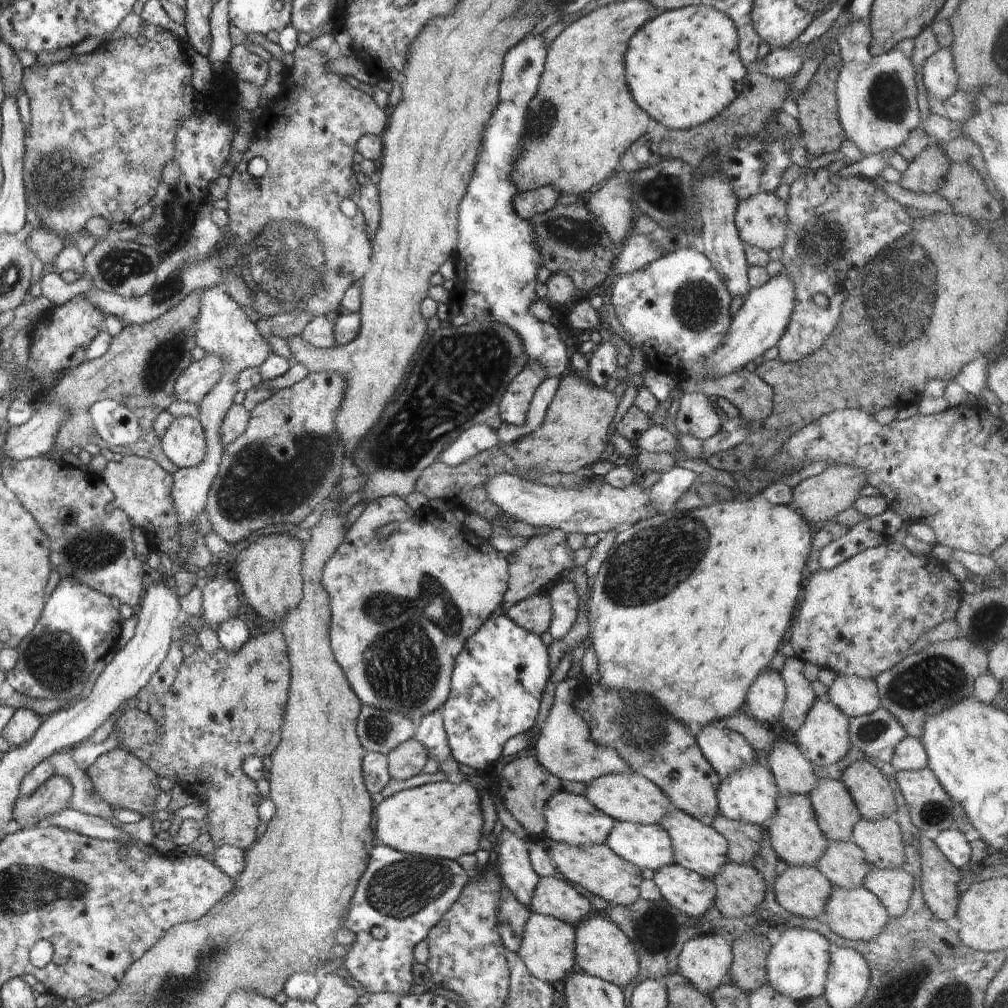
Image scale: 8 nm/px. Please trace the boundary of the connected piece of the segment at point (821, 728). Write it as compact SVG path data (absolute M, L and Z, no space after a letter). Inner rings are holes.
M818 702L812 706L807 714L803 726L796 731L796 745L803 756L812 762L814 767L822 768L823 765L834 764L849 752L852 744L849 740L849 719L831 702Z

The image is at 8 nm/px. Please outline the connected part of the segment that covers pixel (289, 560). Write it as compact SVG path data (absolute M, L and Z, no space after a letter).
M286 534L258 538L248 548L244 548L232 563L232 578L242 586L248 604L261 616L262 620L282 623L285 613L294 609L303 598L301 578L301 557L304 542Z

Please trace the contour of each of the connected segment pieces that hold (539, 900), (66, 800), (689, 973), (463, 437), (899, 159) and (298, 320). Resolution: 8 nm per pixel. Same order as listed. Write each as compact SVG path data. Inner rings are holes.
M540 877L529 903L531 913L547 915L572 926L593 914L591 903L565 879Z
M54 774L48 778L31 796L19 800L14 818L21 828L38 826L47 822L49 815L70 808L74 788L67 777Z
M716 932L694 936L683 946L677 959L677 972L684 976L699 992L710 995L721 983L729 982L728 970L733 962L731 945Z
M482 424L473 425L464 430L456 440L452 440L438 460L448 468L464 465L466 460L471 460L476 454L498 446L500 436L496 431Z
M871 154L862 157L860 161L844 167L840 174L842 176L864 176L868 179L876 179L886 167L893 167L900 173L904 173L908 167L908 162L900 154L894 156L884 156L884 154Z
M309 313L280 314L276 317L262 317L257 322L258 333L268 342L269 339L282 338L284 341L299 336L314 316Z

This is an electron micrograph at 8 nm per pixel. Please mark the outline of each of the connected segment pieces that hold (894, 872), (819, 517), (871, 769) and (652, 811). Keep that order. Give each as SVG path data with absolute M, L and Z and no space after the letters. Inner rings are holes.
M872 866L868 875L864 878L862 887L872 892L872 895L880 900L890 918L900 917L906 911L912 895L913 883L914 878L906 870L903 870L902 867L887 867L882 869L881 867Z
M830 465L822 474L812 476L792 488L793 498L789 504L798 509L803 518L814 528L831 521L841 512L854 507L860 491L867 484L867 476L859 467Z
M856 760L844 770L840 781L865 820L888 818L896 813L893 790L886 776L874 764Z
M631 772L611 773L586 784L585 798L604 815L615 821L629 821L642 825L657 824L671 808L669 799L660 788L644 776Z

